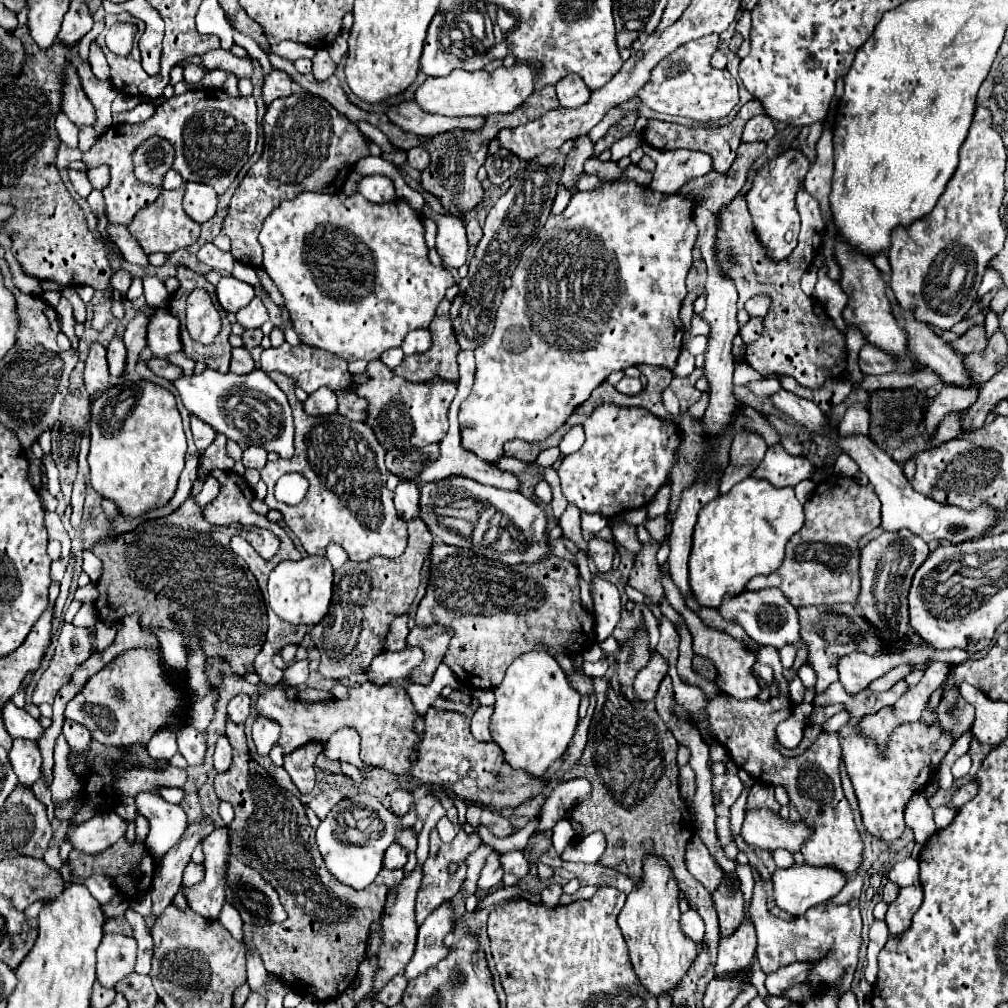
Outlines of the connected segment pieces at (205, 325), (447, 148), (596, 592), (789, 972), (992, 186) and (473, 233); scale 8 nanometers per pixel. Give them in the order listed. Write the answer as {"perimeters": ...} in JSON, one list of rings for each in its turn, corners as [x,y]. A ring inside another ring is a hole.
{"perimeters":[[[[194,289],[186,303],[188,333],[198,343],[212,343],[220,331],[220,315],[204,289]]],[[[532,95],[526,105],[518,107],[512,113],[506,115],[490,115],[486,117],[484,127],[478,133],[470,133],[470,131],[454,131],[454,133],[442,133],[438,137],[428,137],[428,145],[426,151],[430,153],[432,161],[428,165],[428,169],[422,173],[422,187],[424,191],[432,193],[444,207],[446,215],[452,217],[464,217],[468,211],[472,211],[474,207],[478,207],[482,203],[484,197],[484,189],[480,185],[480,181],[476,179],[478,169],[484,165],[486,161],[486,153],[488,153],[488,141],[502,129],[508,125],[522,125],[522,123],[530,123],[538,117],[542,117],[542,113],[550,111],[558,107],[558,99],[556,95]]],[[[594,575],[590,583],[590,597],[594,603],[594,613],[596,613],[596,643],[602,643],[616,627],[620,621],[620,593],[616,585],[610,581]]],[[[792,963],[792,965],[780,967],[778,971],[774,971],[766,977],[764,985],[770,995],[782,995],[786,989],[802,983],[806,979],[808,969],[810,969],[810,965],[806,965],[806,963]],[[770,989],[774,989],[774,993]]],[[[978,107],[970,125],[970,133],[960,149],[958,169],[948,181],[946,191],[940,195],[934,211],[924,219],[914,221],[910,229],[898,227],[892,231],[892,245],[888,249],[888,261],[892,267],[890,289],[894,291],[898,305],[904,311],[912,311],[918,321],[928,323],[930,327],[938,327],[942,331],[952,329],[968,315],[972,303],[976,301],[984,271],[988,269],[990,261],[1002,251],[1006,237],[1000,221],[1000,205],[1004,199],[1004,165],[1006,149],[1002,137],[992,129],[990,111]]],[[[470,219],[466,223],[466,235],[468,235],[468,245],[476,245],[482,237],[482,227],[478,223],[478,219]]]]}

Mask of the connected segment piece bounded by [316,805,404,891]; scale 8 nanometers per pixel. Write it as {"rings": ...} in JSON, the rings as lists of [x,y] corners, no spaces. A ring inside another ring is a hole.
{"rings":[[[378,805],[378,819],[384,823],[382,835],[380,835],[378,839],[374,839],[374,841],[368,841],[366,845],[346,845],[346,843],[342,843],[342,841],[334,835],[334,819],[336,819],[336,811],[332,811],[332,813],[318,825],[318,829],[316,829],[316,845],[318,845],[318,851],[320,851],[322,859],[324,859],[326,869],[328,869],[340,883],[344,883],[344,885],[348,885],[348,887],[352,887],[352,889],[356,889],[356,891],[358,891],[358,889],[364,889],[364,887],[368,887],[368,885],[376,879],[378,871],[382,869],[384,851],[388,849],[388,845],[392,845],[396,831],[398,831],[404,823],[402,823],[400,819],[396,819],[388,809],[384,809],[384,807]]]}

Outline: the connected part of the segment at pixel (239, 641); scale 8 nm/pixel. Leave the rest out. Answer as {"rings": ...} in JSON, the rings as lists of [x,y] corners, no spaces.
{"rings":[[[190,497],[190,499],[186,499],[186,501],[182,503],[180,509],[176,509],[172,515],[168,515],[168,517],[164,517],[164,519],[144,521],[144,523],[138,525],[138,529],[132,531],[132,533],[126,533],[126,535],[118,537],[118,539],[112,539],[112,541],[98,543],[98,545],[92,549],[92,553],[94,553],[94,555],[102,561],[102,565],[104,565],[102,577],[100,577],[98,583],[96,583],[96,587],[98,587],[98,591],[100,591],[100,599],[96,601],[96,609],[98,609],[100,619],[120,621],[120,611],[122,611],[122,615],[140,613],[140,625],[144,625],[144,627],[146,627],[146,625],[162,625],[162,627],[166,627],[166,629],[178,631],[178,629],[172,627],[172,623],[170,623],[170,617],[172,617],[172,615],[178,615],[180,621],[184,623],[184,627],[186,627],[188,631],[194,631],[194,633],[200,637],[202,647],[206,649],[206,655],[208,655],[208,657],[212,657],[212,655],[224,657],[224,659],[230,663],[232,671],[238,673],[238,675],[254,673],[254,657],[260,653],[262,641],[266,641],[266,629],[268,629],[268,623],[266,623],[266,605],[264,605],[264,597],[262,597],[262,591],[260,591],[260,587],[258,587],[258,581],[256,581],[254,575],[244,567],[244,561],[242,561],[238,555],[234,555],[232,549],[230,549],[230,539],[232,539],[234,535],[240,535],[240,537],[242,537],[242,527],[240,527],[240,525],[228,525],[228,527],[210,525],[210,523],[202,517],[202,509],[200,509],[200,507],[194,503],[194,499]]]}

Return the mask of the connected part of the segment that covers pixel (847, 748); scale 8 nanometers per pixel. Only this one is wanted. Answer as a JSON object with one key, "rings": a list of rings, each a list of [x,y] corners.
{"rings":[[[902,679],[902,681],[894,683],[888,691],[876,693],[870,689],[864,689],[862,693],[848,697],[848,693],[844,691],[844,687],[840,683],[832,683],[822,695],[816,695],[814,699],[814,704],[818,706],[842,704],[844,711],[848,711],[848,715],[850,715],[850,721],[844,727],[840,727],[840,731],[838,731],[840,745],[842,745],[842,761],[844,761],[848,777],[854,785],[860,813],[862,813],[868,833],[872,833],[874,837],[884,839],[884,841],[894,841],[902,835],[902,831],[906,829],[904,809],[906,809],[908,801],[912,799],[914,793],[924,791],[924,787],[934,779],[944,755],[950,751],[950,747],[954,743],[952,733],[942,729],[938,721],[934,721],[934,723],[918,721],[918,723],[898,725],[898,729],[894,729],[894,733],[890,735],[890,741],[886,743],[884,753],[878,751],[874,739],[860,733],[862,717],[878,713],[878,709],[882,709],[882,707],[894,705],[898,701],[898,697],[902,697],[902,693],[906,693],[906,689],[908,689],[908,683]]]}

